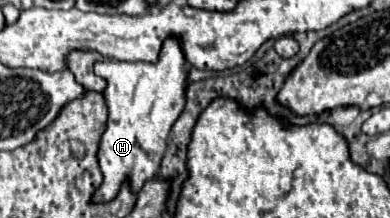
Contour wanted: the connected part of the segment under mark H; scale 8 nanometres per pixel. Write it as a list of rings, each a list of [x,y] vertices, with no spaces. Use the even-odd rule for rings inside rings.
[[[166,39],[158,63],[104,61],[94,65],[96,75],[108,81],[104,91],[108,103],[108,125],[98,149],[98,163],[104,181],[94,195],[94,201],[114,199],[124,179],[128,179],[132,191],[138,193],[148,179],[158,175],[162,155],[166,153],[168,131],[184,109],[186,73],[182,67],[184,55],[178,39]]]

